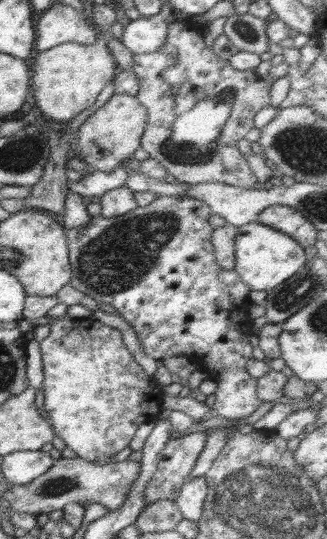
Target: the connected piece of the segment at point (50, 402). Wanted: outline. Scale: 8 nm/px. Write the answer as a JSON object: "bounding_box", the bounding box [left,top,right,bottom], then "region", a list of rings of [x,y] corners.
{"bounding_box":[40,316,165,465],"region":[[[68,316],[54,318],[49,325],[50,333],[40,342],[43,361],[43,393],[45,405],[42,412],[54,432],[71,451],[99,465],[113,463],[111,456],[125,449],[133,439],[139,425],[165,416],[163,409],[164,389],[157,385],[139,366],[123,344],[119,329],[107,327],[93,317],[73,319]]]}

